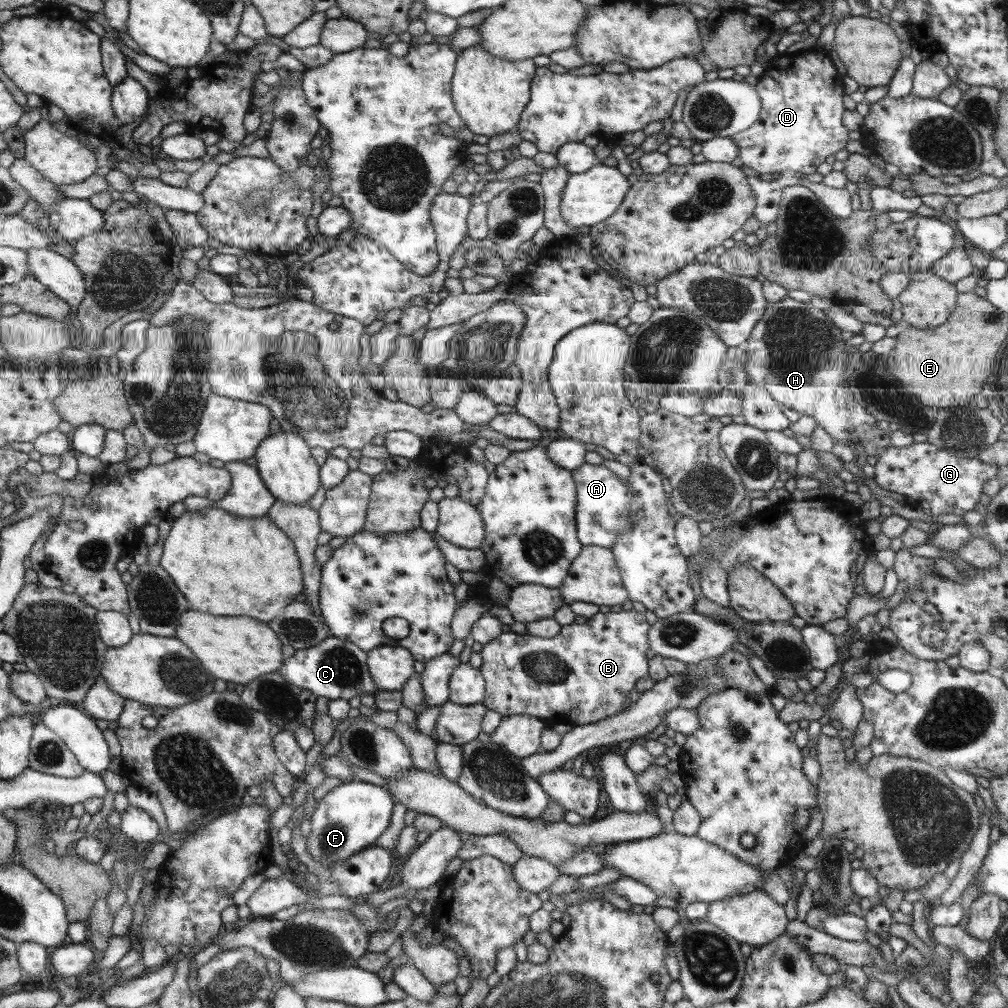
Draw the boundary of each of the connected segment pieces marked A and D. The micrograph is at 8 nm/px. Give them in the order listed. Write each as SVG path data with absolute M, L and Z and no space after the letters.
M581 463L570 470L575 485L574 519L576 537L582 546L602 546L610 548L615 539L630 529L632 520L628 512L628 504L632 499L630 490L604 465Z
M808 48L798 52L792 51L791 54L783 54L769 60L757 83L752 87L760 100L757 120L749 128L730 137L737 145L737 158L743 167L755 171L757 176L773 173L804 176L813 174L817 164L821 164L829 154L834 155L845 148L847 130L841 124L841 114L845 110L841 104L843 84L841 76L833 68L823 49Z

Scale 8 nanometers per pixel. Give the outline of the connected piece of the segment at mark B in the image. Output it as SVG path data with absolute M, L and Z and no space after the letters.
M623 610L619 612L607 612L607 614L597 613L585 622L585 624L569 624L560 628L557 636L553 638L547 637L535 637L534 635L517 635L513 632L502 633L493 638L491 642L487 645L483 645L481 651L478 652L481 655L483 663L478 669L482 673L482 678L485 680L486 693L483 696L482 704L487 709L499 713L502 717L508 717L511 715L526 714L535 718L544 718L551 722L551 724L563 724L567 722L569 725L582 725L587 723L594 723L597 721L602 721L605 717L610 717L616 715L619 711L622 711L625 707L629 706L629 700L625 699L627 692L633 690L633 684L637 681L643 679L643 676L647 676L647 660L645 660L645 650L647 650L647 630L649 629L649 624L645 622L643 614L639 612L630 610Z

